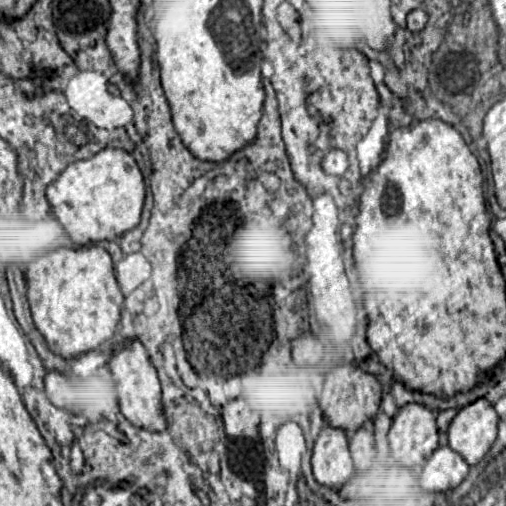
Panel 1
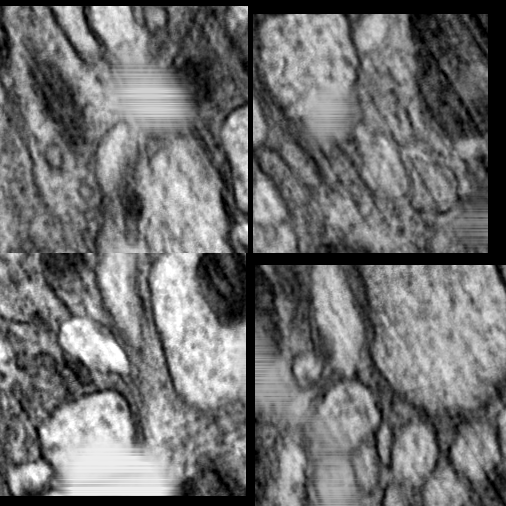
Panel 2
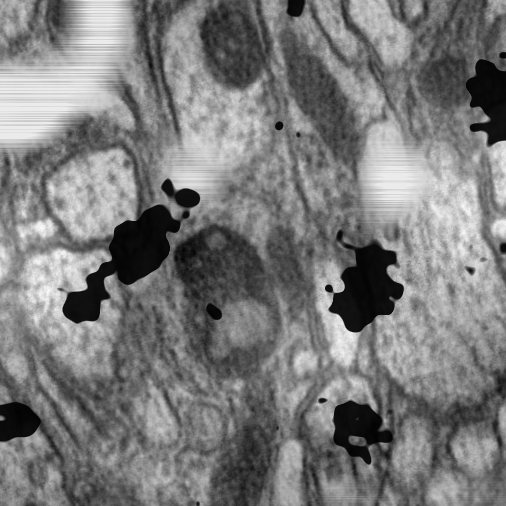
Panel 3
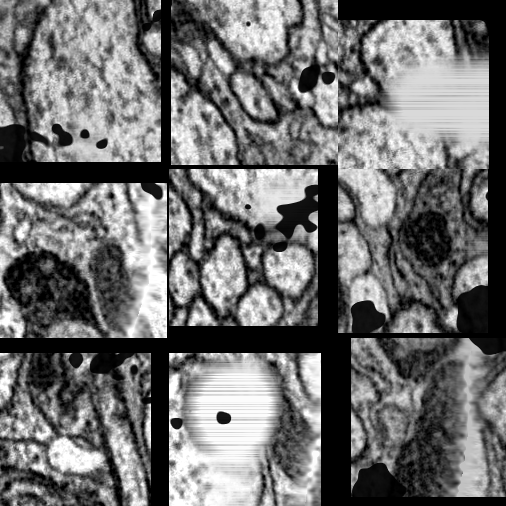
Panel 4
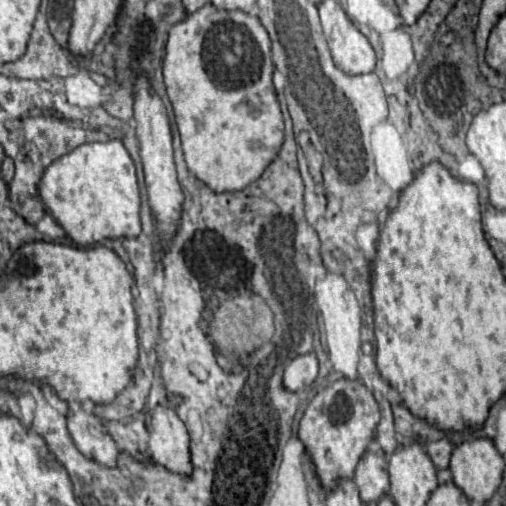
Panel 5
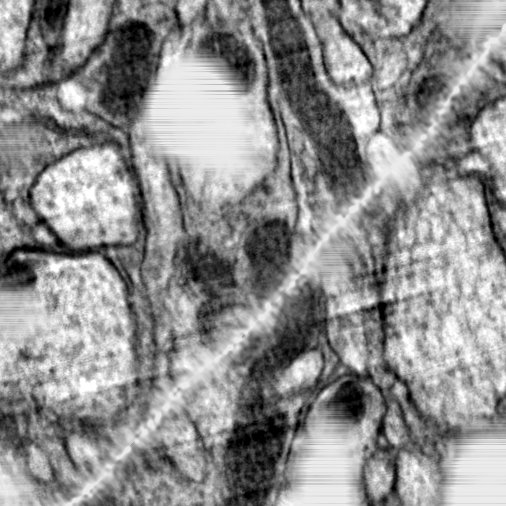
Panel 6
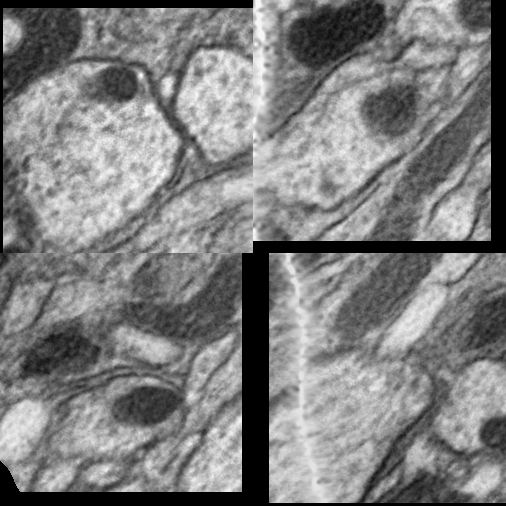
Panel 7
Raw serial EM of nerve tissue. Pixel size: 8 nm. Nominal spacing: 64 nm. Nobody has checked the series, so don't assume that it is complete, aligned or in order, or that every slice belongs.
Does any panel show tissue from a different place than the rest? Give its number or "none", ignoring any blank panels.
none

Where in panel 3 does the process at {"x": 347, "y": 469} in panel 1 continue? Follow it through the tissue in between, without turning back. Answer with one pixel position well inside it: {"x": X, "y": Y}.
{"x": 339, "y": 487}

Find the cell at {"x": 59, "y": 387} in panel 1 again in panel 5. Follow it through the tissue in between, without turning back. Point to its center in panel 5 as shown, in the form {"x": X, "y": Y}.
{"x": 88, "y": 433}

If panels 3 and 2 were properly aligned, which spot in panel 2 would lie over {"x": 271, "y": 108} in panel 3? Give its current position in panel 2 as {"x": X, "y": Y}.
{"x": 12, "y": 113}

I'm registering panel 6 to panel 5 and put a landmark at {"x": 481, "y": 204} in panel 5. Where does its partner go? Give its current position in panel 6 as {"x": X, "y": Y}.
{"x": 488, "y": 197}

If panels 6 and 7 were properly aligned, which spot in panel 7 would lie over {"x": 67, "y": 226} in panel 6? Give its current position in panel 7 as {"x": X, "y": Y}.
{"x": 189, "y": 98}

